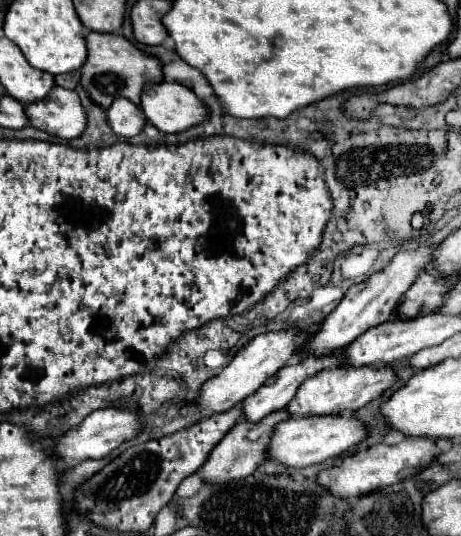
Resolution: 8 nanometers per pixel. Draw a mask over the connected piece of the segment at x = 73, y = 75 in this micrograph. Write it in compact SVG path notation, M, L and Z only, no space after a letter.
M79 70L69 72L69 74L59 74L59 76L55 76L55 84L57 84L57 86L63 86L63 88L69 88L69 90L75 90L77 84L79 84Z

